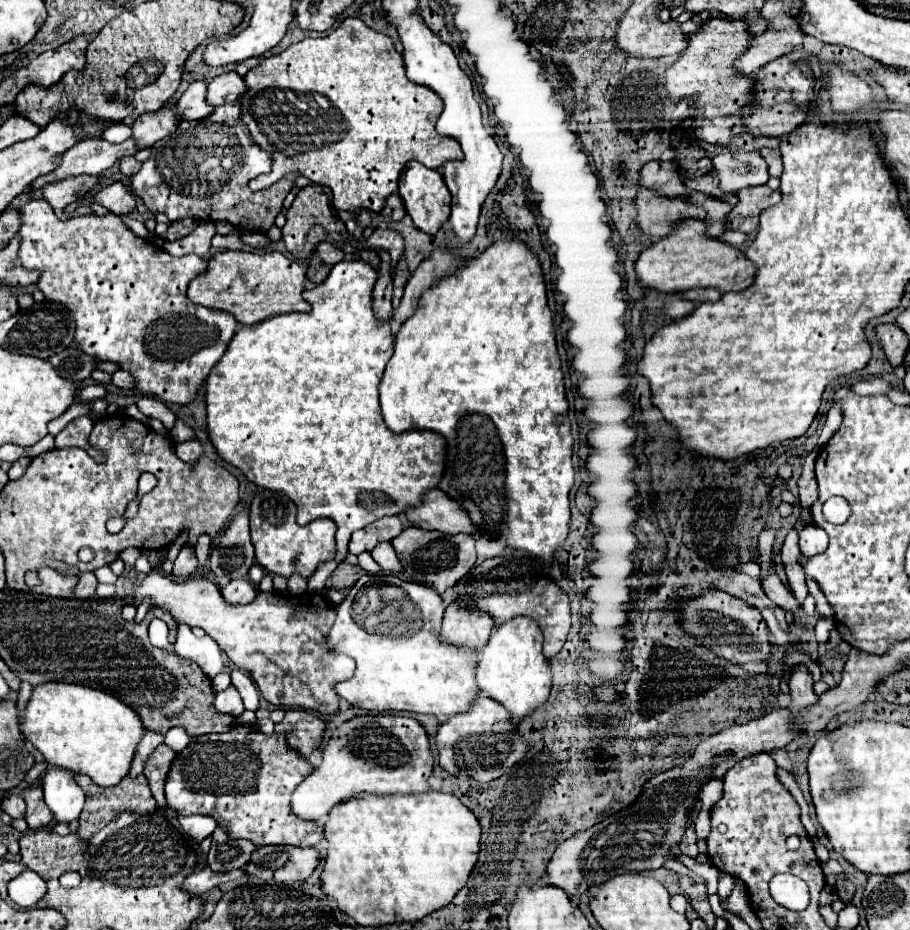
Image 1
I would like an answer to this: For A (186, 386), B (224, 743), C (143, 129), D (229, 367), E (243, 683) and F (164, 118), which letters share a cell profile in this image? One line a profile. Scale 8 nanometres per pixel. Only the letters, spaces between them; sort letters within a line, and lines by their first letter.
A
B
C F
D
E

